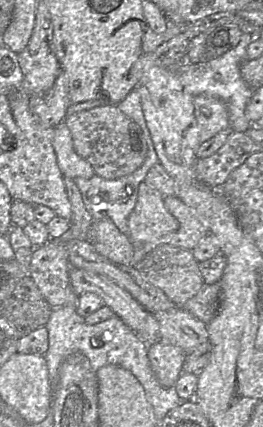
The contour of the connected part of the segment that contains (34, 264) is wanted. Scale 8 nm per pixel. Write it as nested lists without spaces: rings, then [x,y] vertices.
[[[48,241],[34,248],[28,259],[29,276],[40,290],[43,300],[52,308],[74,304],[77,295],[71,289],[68,253],[63,243]]]

